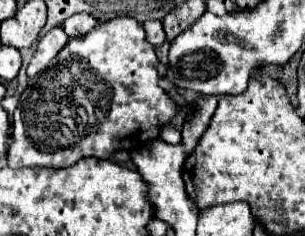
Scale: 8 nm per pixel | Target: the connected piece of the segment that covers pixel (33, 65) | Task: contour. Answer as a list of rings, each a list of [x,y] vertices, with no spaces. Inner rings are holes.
[[[55,26],[51,28],[37,44],[37,50],[35,50],[35,56],[31,58],[29,66],[27,66],[27,76],[33,78],[37,72],[45,70],[47,64],[53,60],[53,56],[57,56],[57,52],[67,44],[69,36],[65,34],[65,30],[61,26]]]

